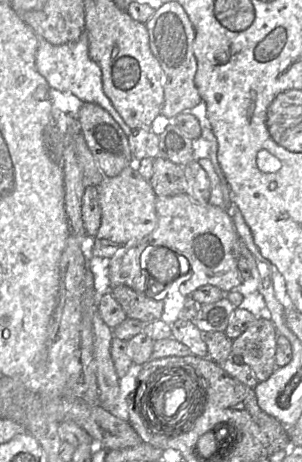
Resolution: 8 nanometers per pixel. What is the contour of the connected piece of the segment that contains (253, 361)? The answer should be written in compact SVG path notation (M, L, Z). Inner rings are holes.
M257 318L239 337L232 340L231 356L241 357L258 382L264 382L276 369L277 338L273 322Z

